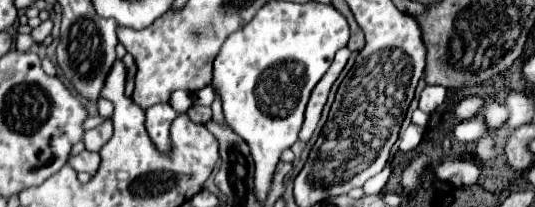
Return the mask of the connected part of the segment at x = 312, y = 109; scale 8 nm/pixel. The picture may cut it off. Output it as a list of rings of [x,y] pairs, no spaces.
[[[339,49],[331,67],[327,69],[327,73],[321,77],[321,81],[315,85],[315,89],[311,91],[311,97],[309,97],[309,103],[307,103],[307,109],[305,109],[305,121],[303,121],[303,127],[299,131],[299,139],[301,141],[309,141],[317,123],[319,123],[319,117],[321,117],[321,111],[323,111],[323,105],[327,101],[327,95],[329,95],[329,89],[333,85],[333,81],[339,77],[341,69],[345,67],[347,59],[349,59],[351,51],[349,49]]]

